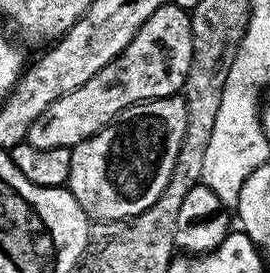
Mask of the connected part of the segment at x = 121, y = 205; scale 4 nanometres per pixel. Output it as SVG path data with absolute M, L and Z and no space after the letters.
M182 96L158 97L155 101L141 101L138 105L122 109L117 123L106 125L100 133L94 133L92 137L71 149L66 188L71 190L92 222L126 221L157 203L161 191L165 191L173 175L173 167L181 151L181 139L185 139L186 122L187 108Z

